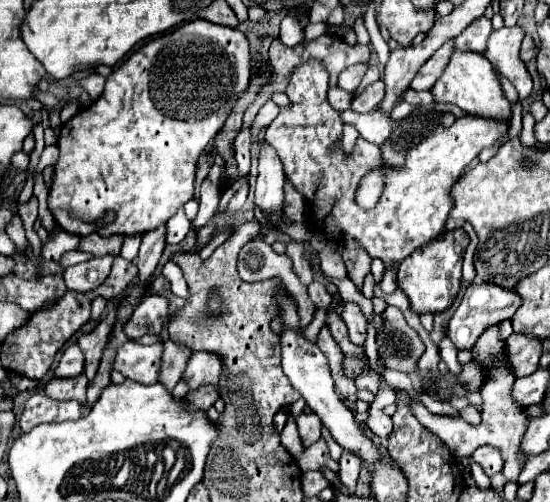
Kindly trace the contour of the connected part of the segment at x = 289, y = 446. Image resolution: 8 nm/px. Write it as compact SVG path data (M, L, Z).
M287 404L283 407L283 410L289 413L287 423L280 434L281 444L289 451L293 458L298 458L305 447L301 443L301 439L298 434L297 425L291 414L291 405Z

